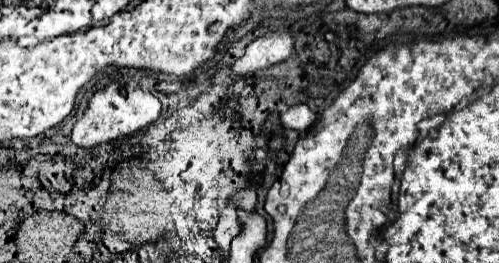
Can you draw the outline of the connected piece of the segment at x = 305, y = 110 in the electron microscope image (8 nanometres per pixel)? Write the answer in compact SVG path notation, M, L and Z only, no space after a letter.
M295 104L287 112L281 112L281 122L283 122L283 128L303 132L317 122L317 114L307 104Z

